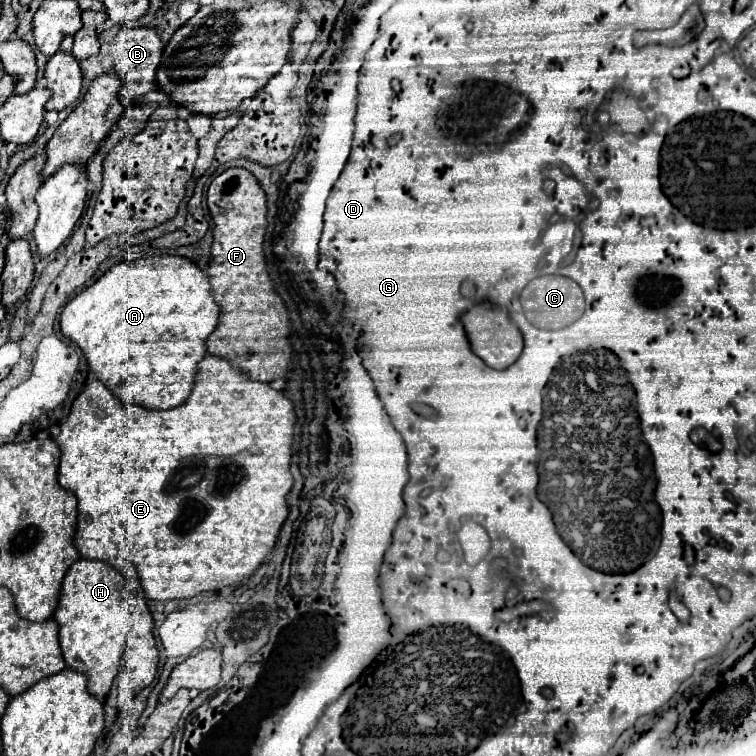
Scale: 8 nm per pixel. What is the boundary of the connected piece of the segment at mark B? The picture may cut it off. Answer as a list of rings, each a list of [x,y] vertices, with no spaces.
[[[124,26],[112,46],[116,72],[122,78],[122,92],[128,98],[138,98],[150,90],[156,90],[156,68],[162,58],[164,44],[154,26]]]

